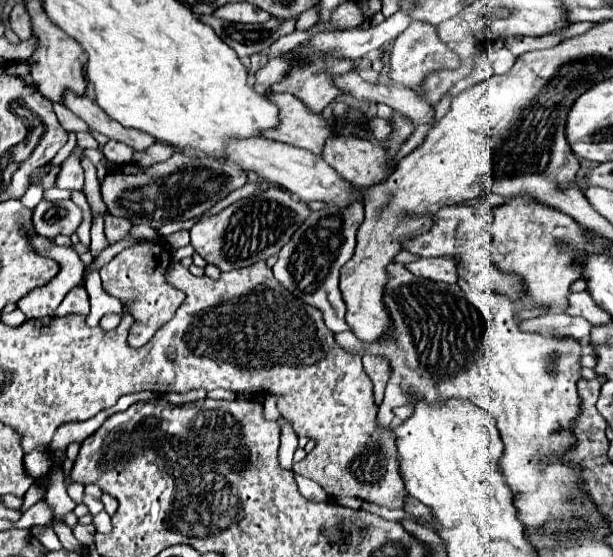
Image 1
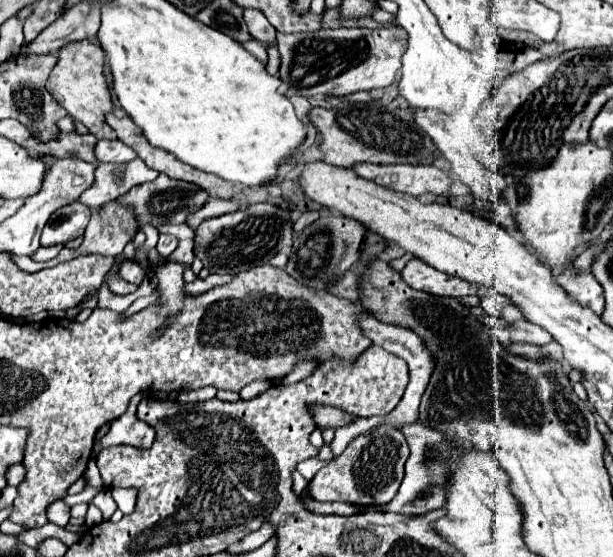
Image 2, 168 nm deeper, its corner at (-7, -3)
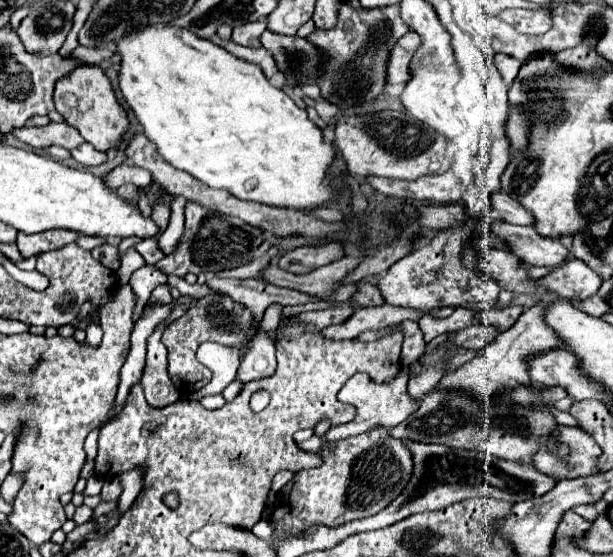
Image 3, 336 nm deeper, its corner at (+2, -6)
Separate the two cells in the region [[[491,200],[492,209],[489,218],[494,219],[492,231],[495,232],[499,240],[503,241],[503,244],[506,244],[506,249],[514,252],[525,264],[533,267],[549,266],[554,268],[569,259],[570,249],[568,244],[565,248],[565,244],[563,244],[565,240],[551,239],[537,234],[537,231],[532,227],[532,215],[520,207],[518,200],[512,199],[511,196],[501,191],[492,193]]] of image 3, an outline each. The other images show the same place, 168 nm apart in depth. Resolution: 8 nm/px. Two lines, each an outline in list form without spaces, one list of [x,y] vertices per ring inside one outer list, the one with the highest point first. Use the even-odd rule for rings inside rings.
[[[501,191],[492,193],[492,209],[490,219],[504,220],[508,224],[532,226],[532,215],[520,207],[519,201]]]
[[[496,220],[492,225],[499,240],[506,244],[506,249],[514,252],[529,266],[557,267],[569,259],[568,244],[563,239],[551,239],[540,234],[532,226],[508,224],[504,220]]]

